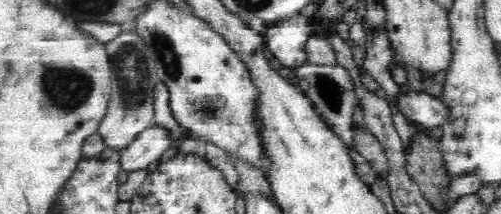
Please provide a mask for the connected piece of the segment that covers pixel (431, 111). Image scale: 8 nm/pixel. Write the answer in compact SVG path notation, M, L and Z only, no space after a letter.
M411 89L397 95L395 107L409 122L427 128L437 128L448 113L439 97Z

